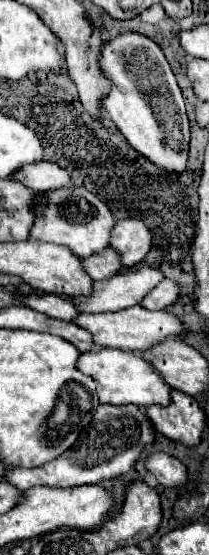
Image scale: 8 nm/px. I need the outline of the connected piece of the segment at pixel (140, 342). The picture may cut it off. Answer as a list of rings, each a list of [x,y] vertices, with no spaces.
[[[137,306],[125,308],[125,310],[117,310],[117,312],[103,312],[103,314],[79,314],[77,320],[73,320],[73,324],[85,328],[91,336],[93,342],[99,348],[121,348],[121,350],[131,350],[131,352],[145,352],[147,348],[151,348],[153,344],[173,336],[173,338],[181,338],[181,322],[175,316],[169,316],[169,312],[161,310],[161,312],[151,312]]]

